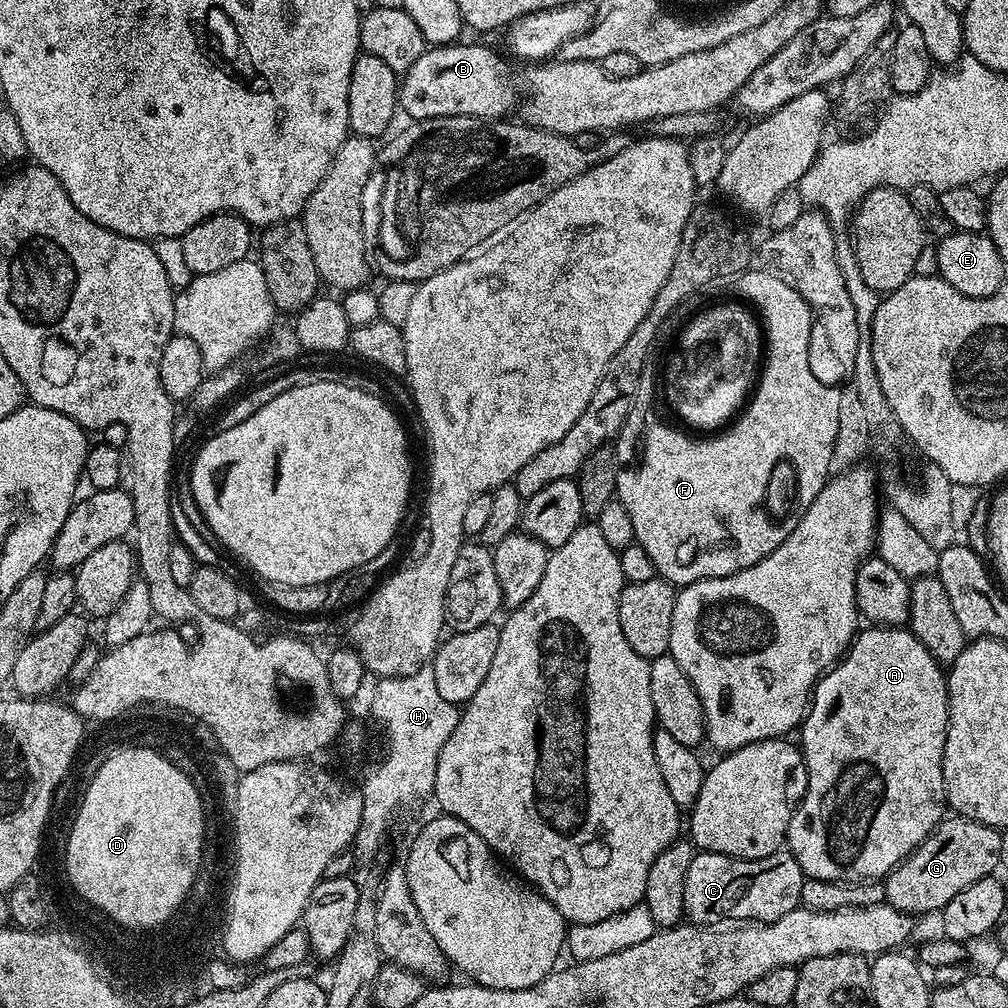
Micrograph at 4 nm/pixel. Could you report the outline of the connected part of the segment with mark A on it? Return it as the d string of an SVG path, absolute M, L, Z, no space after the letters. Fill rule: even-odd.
M868 626L848 645L847 652L838 663L829 668L816 681L808 711L798 729L799 747L802 749L803 767L808 767L808 789L804 801L793 811L788 827L787 851L798 862L798 866L810 880L829 880L830 882L867 882L879 880L888 875L896 865L901 864L914 849L927 838L946 816L946 797L944 794L944 775L942 758L946 746L948 729L948 678L945 669L918 642L918 638L904 626Z

